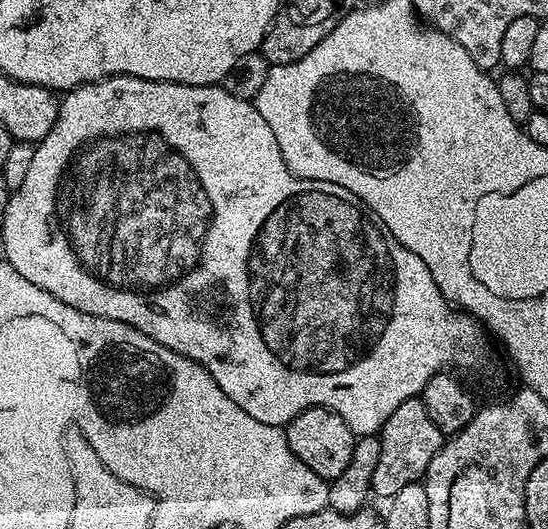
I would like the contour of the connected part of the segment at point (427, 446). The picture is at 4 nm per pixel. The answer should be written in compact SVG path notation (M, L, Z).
M421 397L409 398L388 416L380 431L380 461L376 464L376 472L372 472L370 489L375 499L389 500L405 488L407 484L422 482L426 477L428 464L432 464L432 456L440 452L444 435L436 424L432 424L432 416L428 416L428 408L424 408Z

